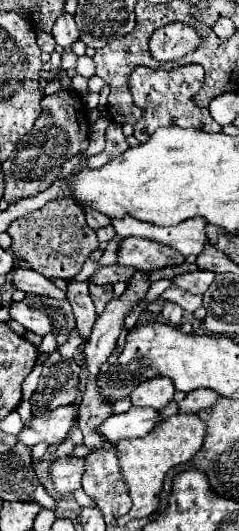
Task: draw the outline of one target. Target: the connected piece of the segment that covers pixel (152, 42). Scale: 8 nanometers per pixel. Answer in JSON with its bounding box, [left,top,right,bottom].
[149,22,201,62]

